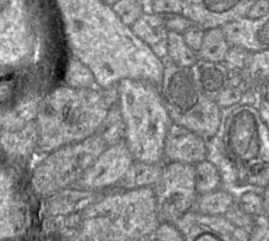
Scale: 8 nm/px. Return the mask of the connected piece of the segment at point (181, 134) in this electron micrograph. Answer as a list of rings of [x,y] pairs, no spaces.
[[[173,123],[165,139],[166,161],[197,164],[204,161],[206,155],[206,140],[187,128]]]

